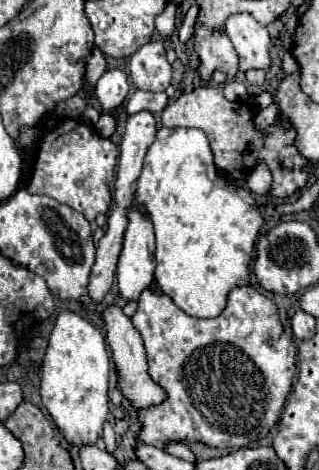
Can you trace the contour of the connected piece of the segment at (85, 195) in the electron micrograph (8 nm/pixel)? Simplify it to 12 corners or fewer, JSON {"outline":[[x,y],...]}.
{"outline":[[82,119],[42,139],[28,191],[94,221],[118,149]]}

